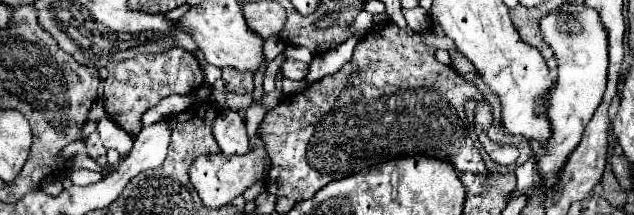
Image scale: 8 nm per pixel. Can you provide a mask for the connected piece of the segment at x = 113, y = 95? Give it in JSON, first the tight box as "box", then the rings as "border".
{"box":[103,48,203,134],"border":[[[173,48],[165,54],[139,54],[131,60],[123,60],[107,66],[109,76],[103,84],[103,104],[109,116],[127,132],[137,134],[141,128],[141,114],[153,108],[169,94],[193,94],[193,88],[203,86],[203,70],[191,52]]]}

